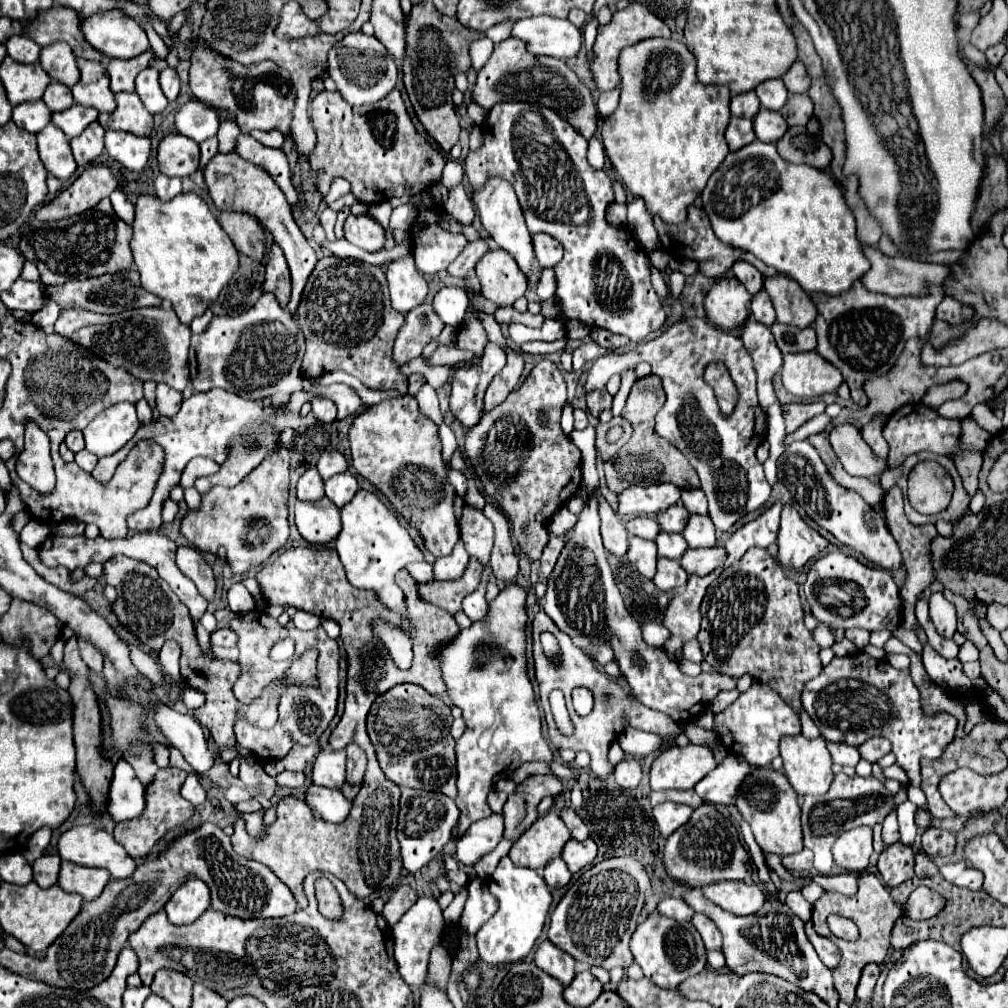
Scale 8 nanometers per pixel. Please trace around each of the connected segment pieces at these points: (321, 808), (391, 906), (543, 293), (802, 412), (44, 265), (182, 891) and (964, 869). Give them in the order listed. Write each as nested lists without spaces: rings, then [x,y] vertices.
[[[319,785],[307,787],[305,801],[311,811],[317,809],[317,813],[321,813],[319,819],[329,823],[341,823],[351,809],[351,801],[347,801],[339,789],[325,789]]]
[[[399,885],[389,897],[389,901],[385,903],[385,909],[381,915],[387,919],[389,925],[395,925],[413,907],[415,901],[417,901],[415,891],[409,885]]]
[[[543,269],[541,279],[539,279],[539,287],[537,287],[537,295],[541,297],[541,301],[555,297],[555,287],[557,287],[557,281],[553,277],[553,269]]]
[[[817,401],[817,403],[783,403],[783,417],[786,425],[786,432],[791,434],[801,427],[805,421],[809,421],[811,417],[819,415],[825,411],[825,403]]]
[[[103,199],[97,207],[69,219],[51,223],[31,219],[27,225],[21,227],[19,249],[27,261],[37,265],[41,283],[53,287],[63,285],[69,279],[89,279],[133,269],[129,239],[129,225],[113,213],[109,199]]]
[[[189,879],[167,901],[165,911],[173,925],[189,925],[211,905],[209,887],[203,881]]]
[[[963,861],[941,865],[939,873],[945,877],[945,881],[959,887],[967,887],[967,889],[981,889],[981,883],[983,883],[983,875],[977,869],[963,865]]]

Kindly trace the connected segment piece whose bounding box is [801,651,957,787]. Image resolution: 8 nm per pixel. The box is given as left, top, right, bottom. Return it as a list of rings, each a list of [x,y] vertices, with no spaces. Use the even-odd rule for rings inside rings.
[[[865,651],[833,657],[833,661],[823,667],[821,675],[805,685],[801,699],[827,741],[841,741],[857,747],[871,737],[889,739],[897,765],[907,771],[913,787],[921,785],[919,761],[923,757],[937,759],[951,743],[957,727],[955,717],[949,713],[927,717],[921,711],[919,689],[913,683],[909,669],[895,669],[885,659],[875,659]]]

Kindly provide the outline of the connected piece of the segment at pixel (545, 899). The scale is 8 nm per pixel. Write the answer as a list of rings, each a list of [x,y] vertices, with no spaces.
[[[503,857],[499,861],[495,873],[487,881],[487,887],[493,893],[493,897],[497,897],[499,909],[475,933],[479,957],[493,967],[505,963],[517,963],[531,951],[531,947],[535,945],[535,941],[543,931],[549,905],[553,901],[551,889],[549,885],[545,885],[545,879],[535,869],[517,867],[511,863],[509,857]]]

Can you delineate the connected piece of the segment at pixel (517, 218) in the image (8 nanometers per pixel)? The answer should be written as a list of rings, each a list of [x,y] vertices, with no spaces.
[[[489,179],[485,183],[485,187],[481,191],[473,191],[473,203],[477,207],[477,213],[479,213],[479,219],[483,223],[483,227],[487,229],[487,233],[493,237],[493,241],[505,249],[507,253],[513,255],[513,259],[517,261],[519,269],[529,275],[531,273],[531,265],[533,265],[533,259],[535,259],[535,253],[533,253],[533,243],[531,243],[531,233],[525,225],[525,219],[523,219],[523,211],[519,207],[519,201],[517,201],[517,195],[513,191],[513,187],[505,181],[505,179]]]

